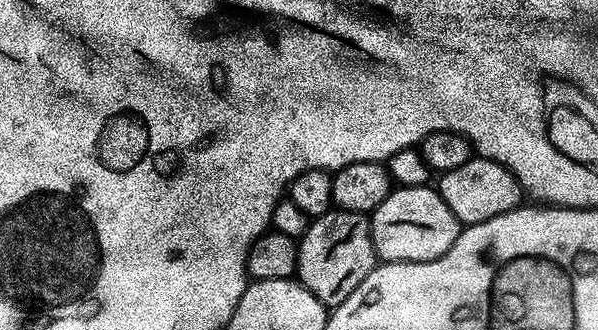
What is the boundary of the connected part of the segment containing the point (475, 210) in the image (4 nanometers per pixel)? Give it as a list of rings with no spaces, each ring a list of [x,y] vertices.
[[[472,157],[467,164],[459,168],[442,172],[438,179],[438,193],[445,201],[445,205],[453,209],[453,217],[457,217],[461,225],[484,223],[489,221],[489,217],[509,213],[514,207],[520,206],[525,199],[523,186],[519,184],[514,173],[492,159]]]

